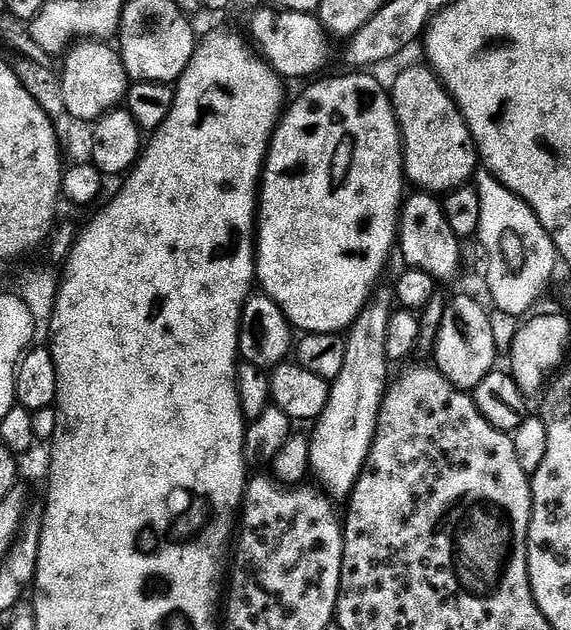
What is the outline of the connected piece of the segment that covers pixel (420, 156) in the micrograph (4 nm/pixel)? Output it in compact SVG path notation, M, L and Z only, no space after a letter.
M430 67L407 68L396 78L395 85L390 85L389 91L399 123L399 135L403 138L403 171L406 179L410 183L412 180L416 189L432 194L446 194L455 188L464 187L477 171L477 149L469 126L443 81Z

